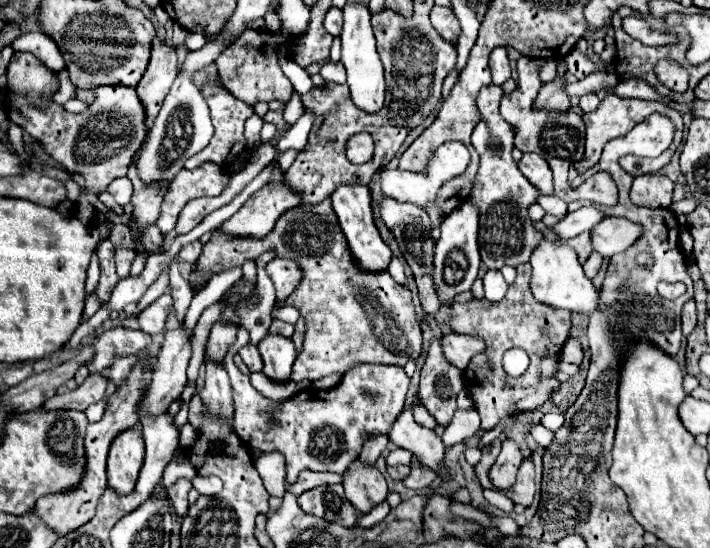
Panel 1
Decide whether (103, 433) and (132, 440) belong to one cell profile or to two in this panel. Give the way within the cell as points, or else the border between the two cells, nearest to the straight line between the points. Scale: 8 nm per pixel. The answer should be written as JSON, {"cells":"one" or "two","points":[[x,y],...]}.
{"cells":"two","points":[[107,487],[107,459],[109,449],[111,448],[114,438],[116,436],[119,436],[122,432],[138,427]]}

